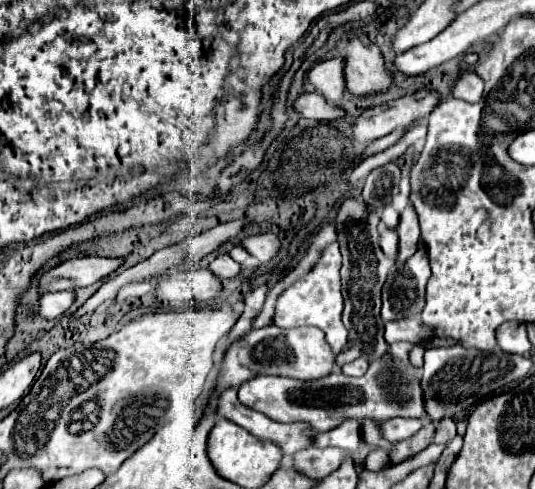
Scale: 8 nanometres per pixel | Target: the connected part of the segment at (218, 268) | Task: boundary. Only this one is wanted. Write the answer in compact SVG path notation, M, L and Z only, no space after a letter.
M224 251L218 253L216 259L214 259L208 267L210 267L212 273L214 273L216 277L220 277L220 279L228 279L228 277L234 277L234 275L240 273L240 265L238 265L236 261L232 261L230 255L224 253Z

